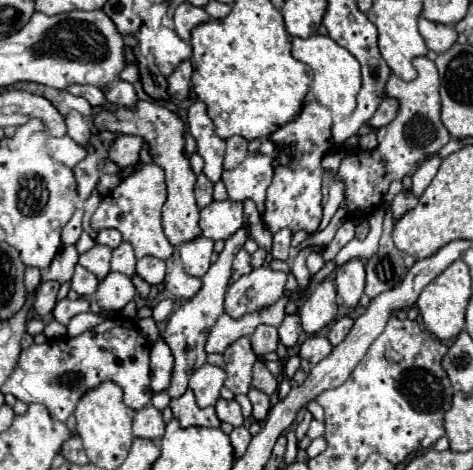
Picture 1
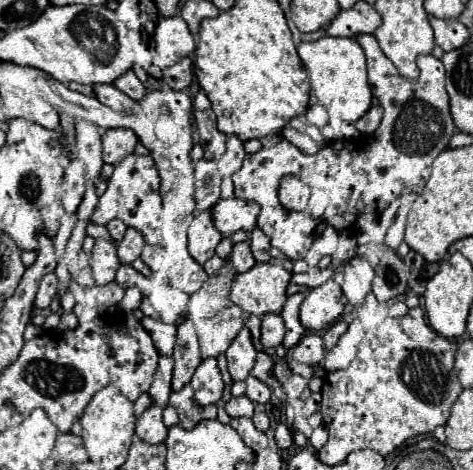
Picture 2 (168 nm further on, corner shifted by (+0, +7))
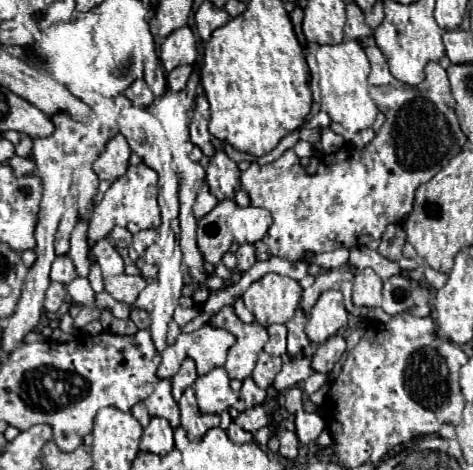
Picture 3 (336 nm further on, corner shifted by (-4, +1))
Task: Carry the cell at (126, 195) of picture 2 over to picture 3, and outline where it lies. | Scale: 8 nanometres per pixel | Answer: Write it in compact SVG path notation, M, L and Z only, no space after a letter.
M130 165L128 171L116 179L110 189L104 193L104 199L96 205L90 229L88 229L88 243L94 245L98 239L110 235L114 225L126 227L130 233L138 233L142 229L158 229L160 227L160 207L158 207L158 175L148 165Z

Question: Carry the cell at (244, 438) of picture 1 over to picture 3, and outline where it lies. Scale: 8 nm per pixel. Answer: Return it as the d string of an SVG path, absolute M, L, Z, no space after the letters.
M234 421L230 423L230 427L226 429L226 435L230 437L230 441L234 441L236 445L242 445L242 443L254 443L254 433L250 431L244 431L240 425L236 425Z

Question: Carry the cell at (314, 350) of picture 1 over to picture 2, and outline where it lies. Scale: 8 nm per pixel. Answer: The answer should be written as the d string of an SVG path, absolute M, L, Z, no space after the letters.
M304 335L300 339L300 343L292 349L292 357L298 363L306 363L306 365L318 365L324 361L324 341L320 335Z

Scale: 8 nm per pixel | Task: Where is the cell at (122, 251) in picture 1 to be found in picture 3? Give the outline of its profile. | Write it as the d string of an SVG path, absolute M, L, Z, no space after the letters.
M148 229L148 231L138 231L138 233L134 235L132 247L136 249L138 257L142 257L142 255L144 255L144 251L146 251L146 249L148 249L154 241L156 241L156 231L154 231L154 229Z

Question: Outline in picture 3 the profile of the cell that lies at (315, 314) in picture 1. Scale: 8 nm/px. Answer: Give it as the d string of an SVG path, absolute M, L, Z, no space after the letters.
M338 289L320 295L306 319L306 335L314 343L324 343L328 337L336 335L348 323L348 311L344 307L342 293Z

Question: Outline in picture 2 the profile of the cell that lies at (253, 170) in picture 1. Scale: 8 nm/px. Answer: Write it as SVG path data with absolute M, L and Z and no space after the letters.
M360 35L358 43L362 45L366 59L368 59L368 83L372 87L372 95L378 97L380 105L382 105L382 123L378 127L376 133L368 135L362 143L348 143L348 141L328 141L322 145L322 149L316 155L306 155L302 153L298 147L294 147L290 141L282 139L276 145L270 147L262 147L258 153L246 155L244 165L232 175L232 183L234 183L234 197L240 199L252 199L260 205L260 217L256 219L256 227L262 229L268 237L272 247L278 247L288 259L296 261L316 239L314 237L314 227L318 223L318 219L311 217L311 206L305 211L288 211L282 209L280 201L278 201L278 183L282 177L286 175L296 175L308 181L311 188L311 196L309 201L318 199L319 190L322 189L328 195L328 207L322 215L322 219L326 223L330 223L336 231L342 231L346 227L346 217L358 217L360 213L382 213L400 193L406 191L416 191L420 193L428 181L428 173L432 167L432 161L438 157L440 151L448 149L448 141L456 129L450 111L448 111L448 93L444 89L444 65L440 59L436 59L434 55L420 55L418 57L418 69L420 69L420 77L416 81L402 77L398 73L390 75L390 61L384 57L382 49L378 47L378 41L374 35Z

